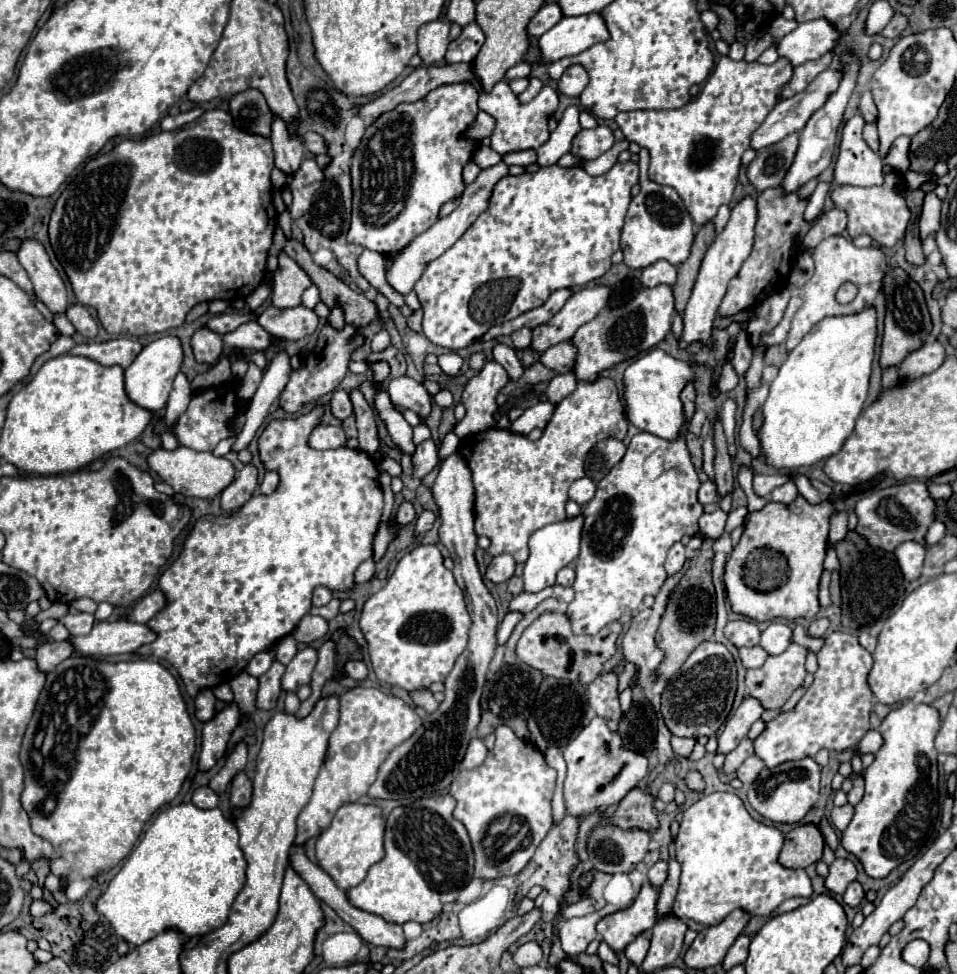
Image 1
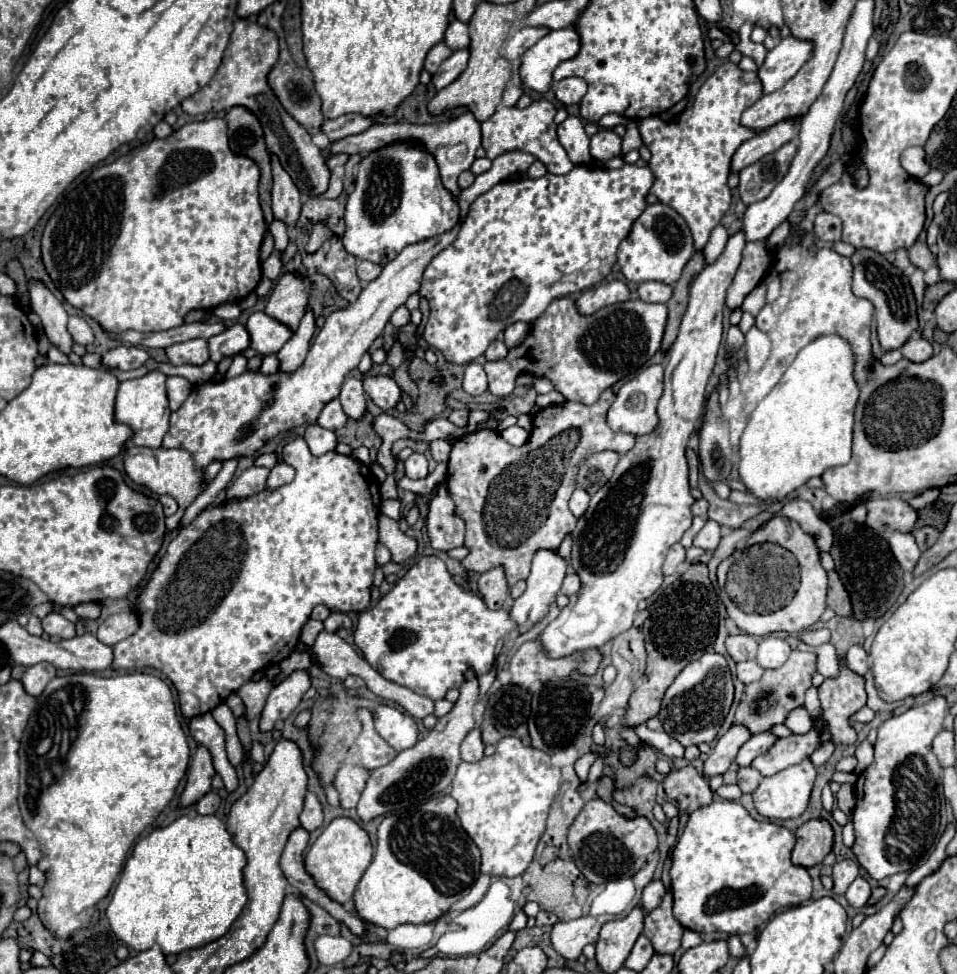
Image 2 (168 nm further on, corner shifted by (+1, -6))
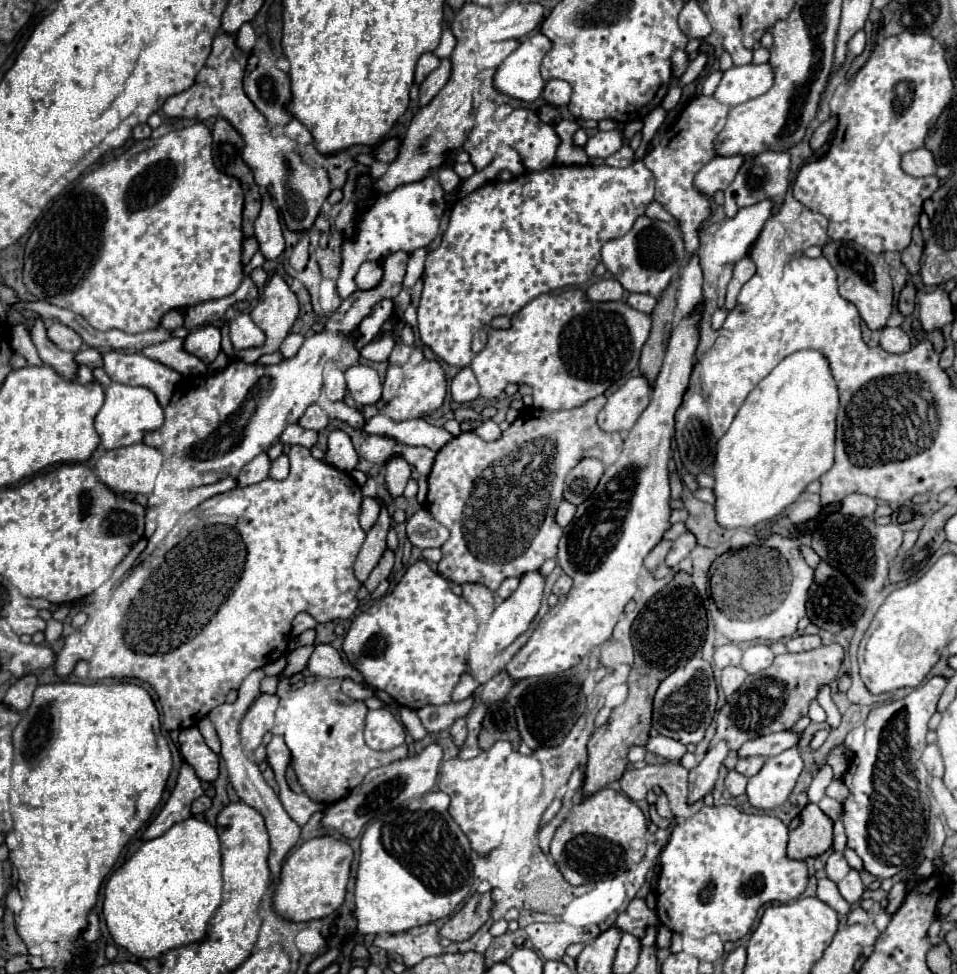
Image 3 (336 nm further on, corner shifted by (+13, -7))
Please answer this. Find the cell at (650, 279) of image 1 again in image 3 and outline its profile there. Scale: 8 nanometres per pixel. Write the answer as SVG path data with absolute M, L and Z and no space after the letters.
M629 294L629 300L627 304L635 310L641 310L641 312L651 312L653 306L657 304L657 298L655 296L649 296L649 294Z

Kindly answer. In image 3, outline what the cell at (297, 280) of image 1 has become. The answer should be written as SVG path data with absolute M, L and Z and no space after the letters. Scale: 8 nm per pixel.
M273 274L267 286L263 288L259 302L251 310L253 322L265 332L267 340L263 348L249 348L237 352L237 358L247 364L255 364L261 354L277 352L283 338L289 334L297 314L299 314L299 302L295 292L287 286L287 282L279 274Z

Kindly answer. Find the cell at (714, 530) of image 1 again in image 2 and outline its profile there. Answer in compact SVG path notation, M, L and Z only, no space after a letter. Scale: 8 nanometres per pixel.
M707 521L705 527L695 535L693 545L701 547L705 551L713 551L721 541L721 527L715 521Z

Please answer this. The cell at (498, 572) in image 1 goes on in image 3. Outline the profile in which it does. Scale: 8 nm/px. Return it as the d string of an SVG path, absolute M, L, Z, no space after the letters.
M463 584L463 598L475 608L479 620L487 620L495 610L493 592L483 584Z

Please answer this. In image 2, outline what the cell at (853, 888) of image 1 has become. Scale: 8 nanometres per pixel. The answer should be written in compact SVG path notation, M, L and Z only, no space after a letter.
M857 877L857 879L849 885L845 897L847 897L847 901L849 901L853 907L863 909L863 907L867 905L869 897L871 897L871 885L869 885L863 877Z

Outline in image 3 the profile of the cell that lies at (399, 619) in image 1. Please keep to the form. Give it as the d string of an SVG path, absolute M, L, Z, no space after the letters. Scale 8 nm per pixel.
M417 560L397 586L387 592L377 604L353 618L349 632L343 642L343 652L347 660L363 674L367 684L377 690L385 690L397 704L419 710L427 704L447 704L451 702L451 692L459 684L463 674L473 674L469 664L469 644L477 634L479 620L475 608L463 598L451 592L445 578L429 568L425 560Z

